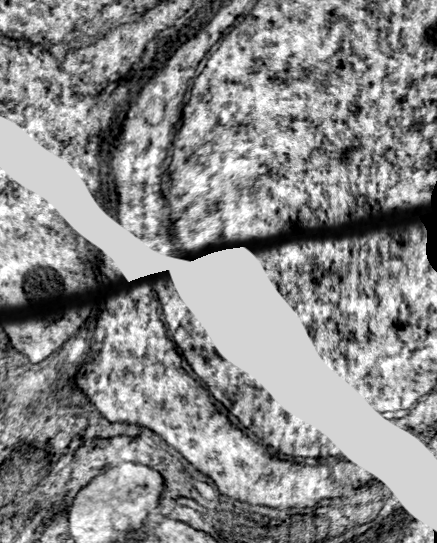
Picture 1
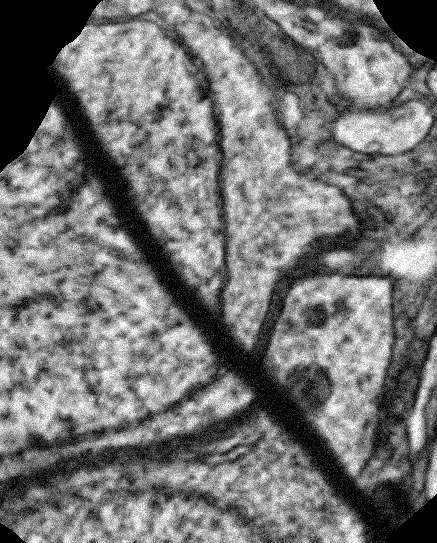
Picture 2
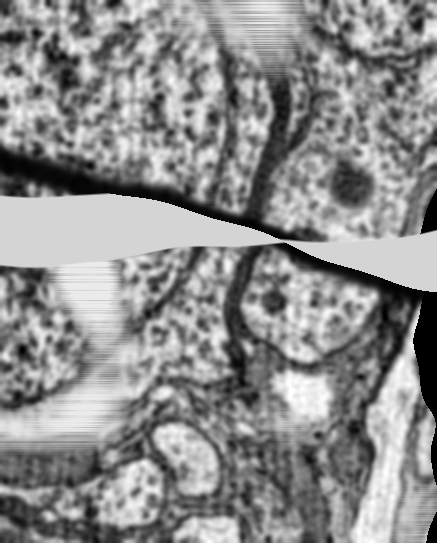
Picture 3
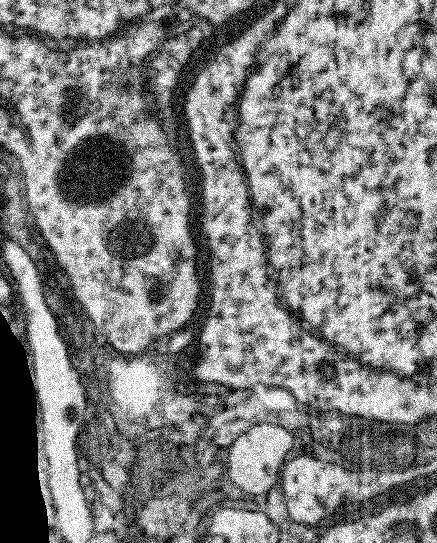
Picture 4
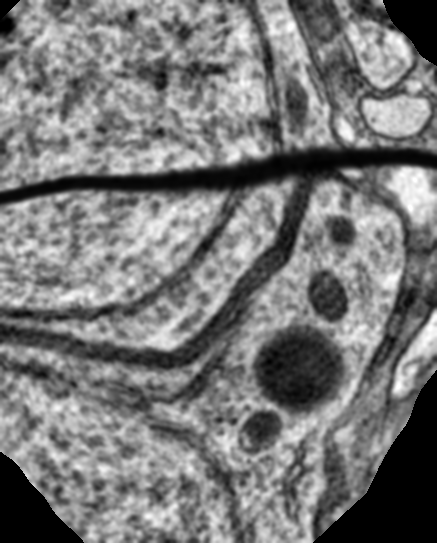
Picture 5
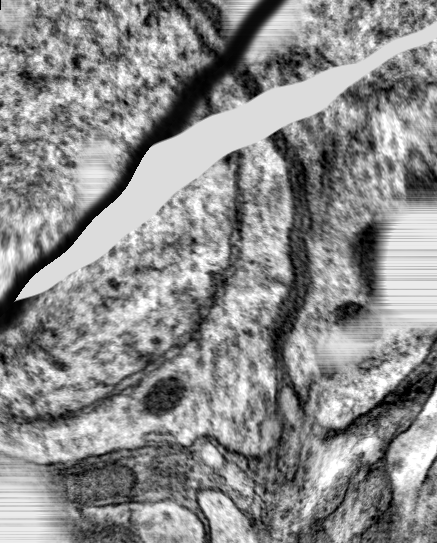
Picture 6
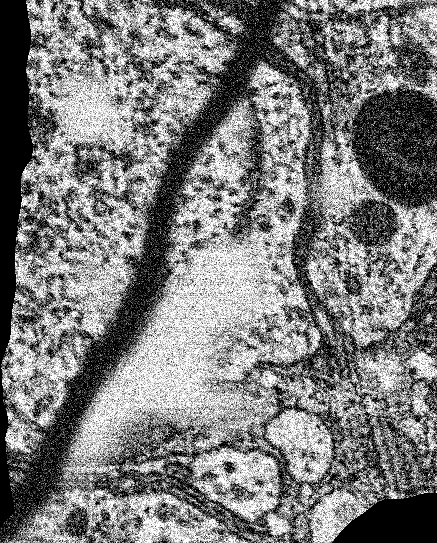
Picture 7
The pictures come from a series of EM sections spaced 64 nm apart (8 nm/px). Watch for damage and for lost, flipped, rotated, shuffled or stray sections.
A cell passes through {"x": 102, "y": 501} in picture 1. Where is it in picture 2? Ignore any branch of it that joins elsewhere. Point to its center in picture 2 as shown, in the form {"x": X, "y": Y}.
{"x": 375, "y": 132}

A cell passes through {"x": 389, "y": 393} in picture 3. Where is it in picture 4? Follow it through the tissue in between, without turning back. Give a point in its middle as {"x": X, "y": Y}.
{"x": 64, "y": 404}

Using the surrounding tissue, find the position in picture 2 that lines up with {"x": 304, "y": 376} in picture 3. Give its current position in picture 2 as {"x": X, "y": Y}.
{"x": 397, "y": 273}

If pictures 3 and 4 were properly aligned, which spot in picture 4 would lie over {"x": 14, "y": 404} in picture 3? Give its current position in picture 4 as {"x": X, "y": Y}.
{"x": 419, "y": 382}

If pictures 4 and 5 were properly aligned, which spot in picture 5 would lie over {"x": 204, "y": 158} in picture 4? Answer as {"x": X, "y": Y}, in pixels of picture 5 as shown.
{"x": 222, "y": 296}

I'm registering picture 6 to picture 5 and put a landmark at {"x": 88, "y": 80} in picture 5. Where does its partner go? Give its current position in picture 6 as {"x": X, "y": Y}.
{"x": 33, "y": 197}

